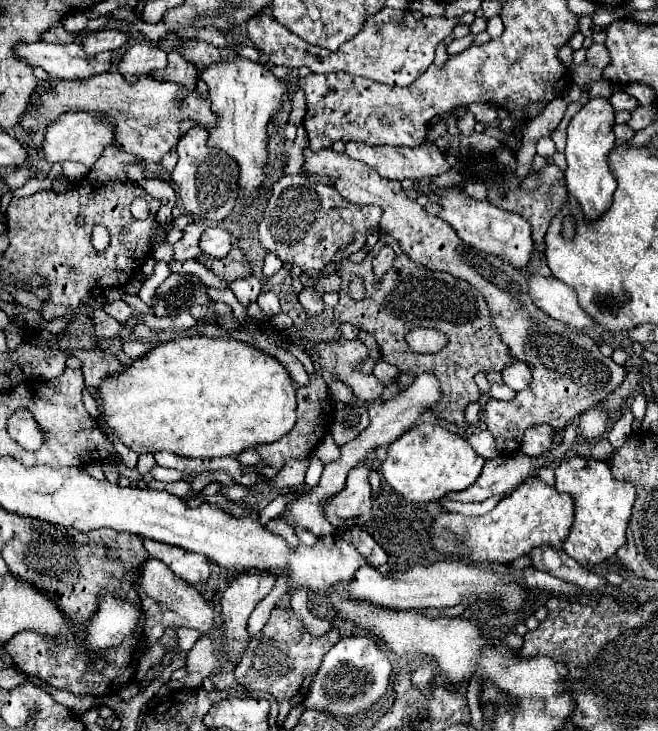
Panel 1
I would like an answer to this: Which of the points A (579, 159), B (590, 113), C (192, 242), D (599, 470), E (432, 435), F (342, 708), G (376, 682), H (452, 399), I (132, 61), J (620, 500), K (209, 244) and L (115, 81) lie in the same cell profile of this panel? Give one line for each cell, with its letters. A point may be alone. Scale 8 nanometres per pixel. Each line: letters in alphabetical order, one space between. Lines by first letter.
A B
C
D J
E
F G
H
I
K
L

